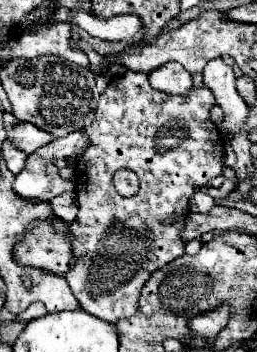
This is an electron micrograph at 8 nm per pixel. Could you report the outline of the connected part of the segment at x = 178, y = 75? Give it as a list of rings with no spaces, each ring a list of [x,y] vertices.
[[[165,63],[161,69],[149,73],[149,81],[153,89],[169,93],[169,95],[187,95],[193,89],[191,75],[185,71],[183,65],[177,63]]]

